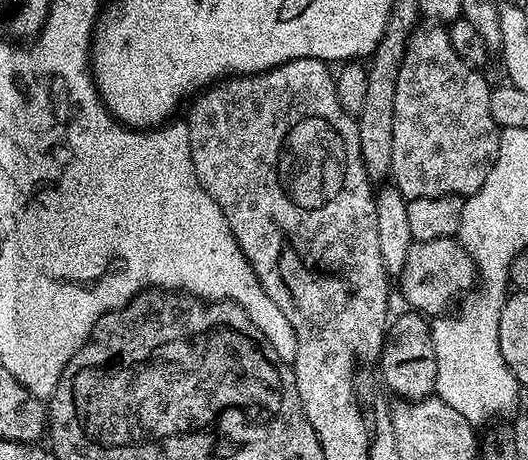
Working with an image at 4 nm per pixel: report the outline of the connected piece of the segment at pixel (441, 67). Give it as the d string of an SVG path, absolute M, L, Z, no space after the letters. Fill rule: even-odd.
M426 23L408 39L406 53L396 74L394 89L394 150L390 156L390 179L407 200L422 197L478 193L500 152L500 132L490 113L493 88L484 80L483 70L466 65L450 44L447 28Z

